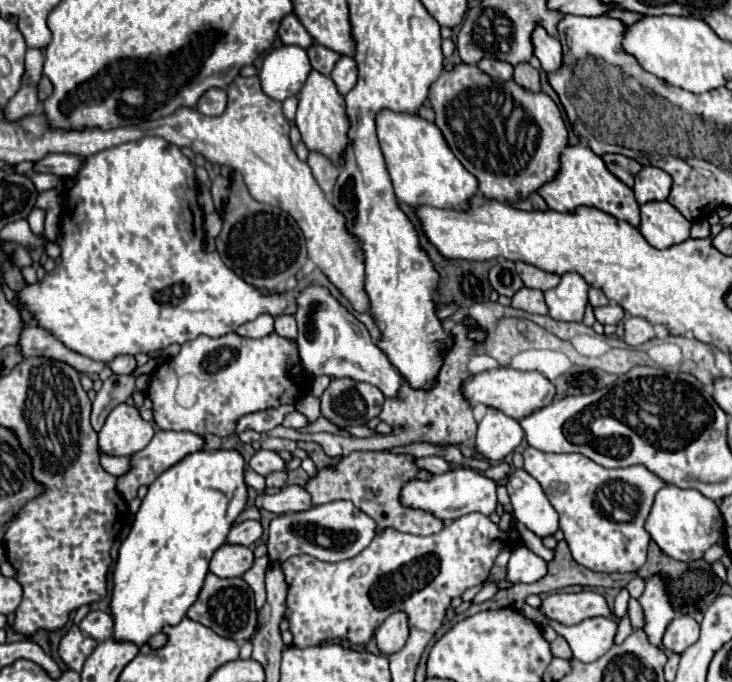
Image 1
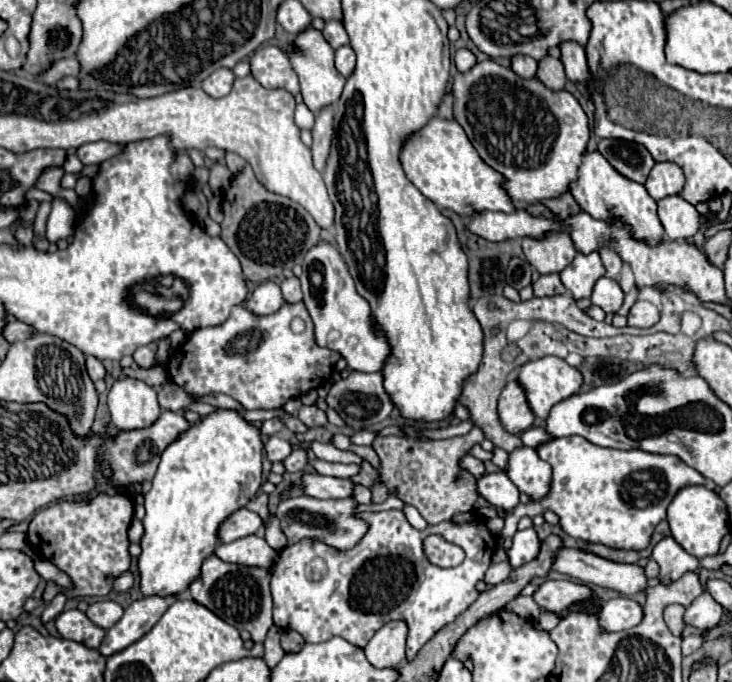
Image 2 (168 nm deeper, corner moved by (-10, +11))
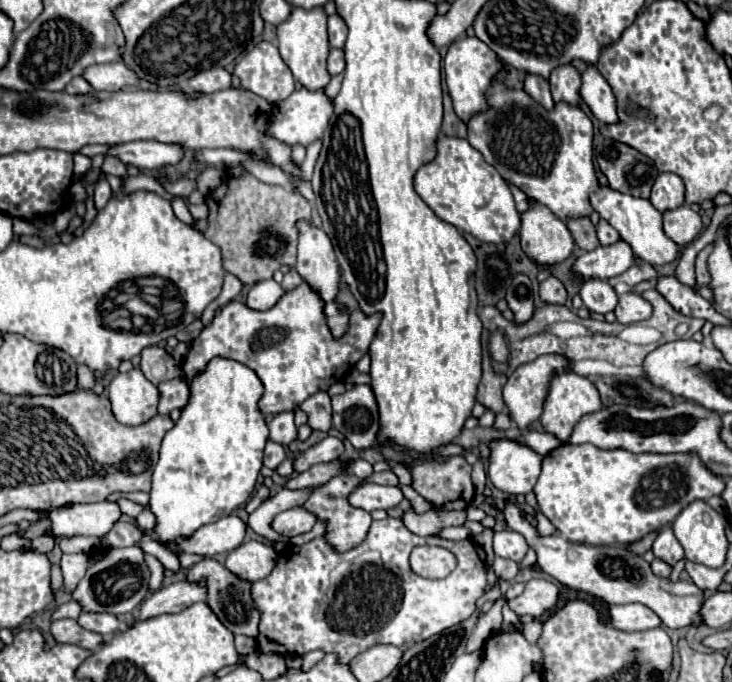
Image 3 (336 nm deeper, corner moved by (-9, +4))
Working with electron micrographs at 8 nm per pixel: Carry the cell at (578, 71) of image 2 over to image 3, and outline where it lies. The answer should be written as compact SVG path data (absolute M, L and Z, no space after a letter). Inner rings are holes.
M591 64L587 66L587 70L581 72L581 98L603 124L617 122L615 96L607 80Z

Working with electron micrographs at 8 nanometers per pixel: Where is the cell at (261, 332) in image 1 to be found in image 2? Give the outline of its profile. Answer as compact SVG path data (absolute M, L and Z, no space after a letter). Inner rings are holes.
M264 281L254 289L254 293L246 299L244 305L256 315L270 315L270 313L276 313L282 307L282 303L284 303L284 297L278 283Z

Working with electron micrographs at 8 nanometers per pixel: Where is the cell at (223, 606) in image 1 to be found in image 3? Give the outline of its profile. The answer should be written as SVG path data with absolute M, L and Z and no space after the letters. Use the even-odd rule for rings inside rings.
M203 558L195 566L191 566L187 572L187 580L189 582L205 580L207 604L215 612L215 616L221 620L221 624L225 624L233 634L243 634L243 636L257 640L257 628L261 622L261 612L257 612L257 608L253 604L253 598L251 598L251 586L253 584L251 582L241 580L239 576L229 572L221 562L213 560L213 558Z

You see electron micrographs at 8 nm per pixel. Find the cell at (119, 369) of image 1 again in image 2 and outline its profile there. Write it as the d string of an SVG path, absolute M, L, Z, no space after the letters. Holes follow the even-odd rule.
M150 343L150 345L144 345L140 347L136 353L134 353L134 361L144 367L144 369L150 369L156 365L156 343Z

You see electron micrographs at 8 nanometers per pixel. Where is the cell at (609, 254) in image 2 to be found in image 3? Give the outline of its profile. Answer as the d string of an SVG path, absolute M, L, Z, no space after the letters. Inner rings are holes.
M601 220L597 226L597 238L599 238L601 246L609 246L609 244L615 244L619 240L619 234L607 222Z

